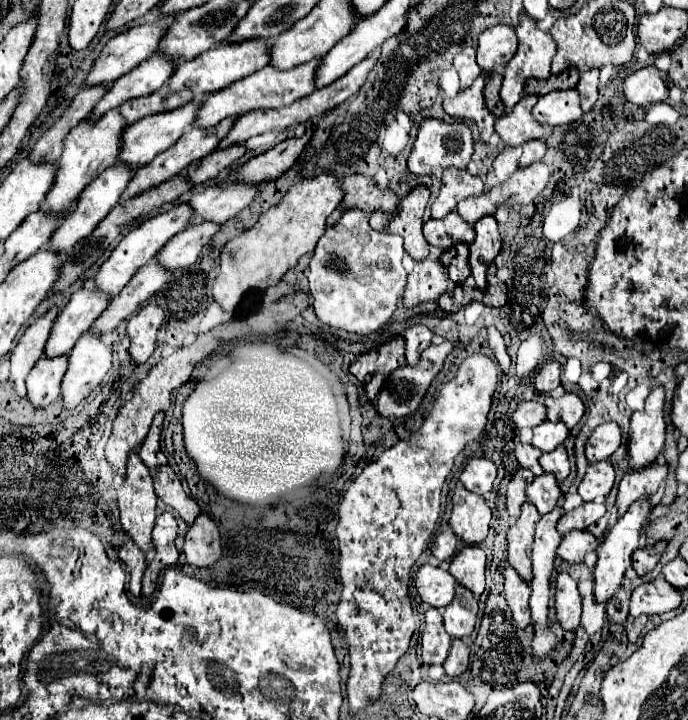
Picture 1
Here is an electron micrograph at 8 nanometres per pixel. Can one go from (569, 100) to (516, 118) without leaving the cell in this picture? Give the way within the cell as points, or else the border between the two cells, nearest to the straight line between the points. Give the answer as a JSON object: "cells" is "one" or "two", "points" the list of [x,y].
{"cells":"two","points":[[539,97],[538,102],[536,102],[536,105],[534,106],[532,114],[533,117],[540,124],[548,126]]}

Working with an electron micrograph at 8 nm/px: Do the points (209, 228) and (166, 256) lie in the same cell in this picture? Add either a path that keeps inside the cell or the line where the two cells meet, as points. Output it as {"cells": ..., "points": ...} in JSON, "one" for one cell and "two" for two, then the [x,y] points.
{"cells":"one","points":[[183,240]]}

